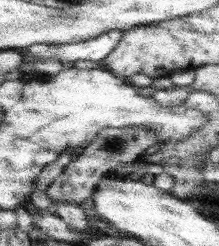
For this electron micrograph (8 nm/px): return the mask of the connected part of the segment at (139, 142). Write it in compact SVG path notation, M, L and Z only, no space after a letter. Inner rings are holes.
M124 127L124 128L104 128L88 142L85 148L80 149L78 157L66 165L57 177L49 184L46 195L52 203L82 203L92 195L96 182L104 176L107 171L128 165L134 159L138 159L140 154L147 147L158 142L157 137L145 127Z

